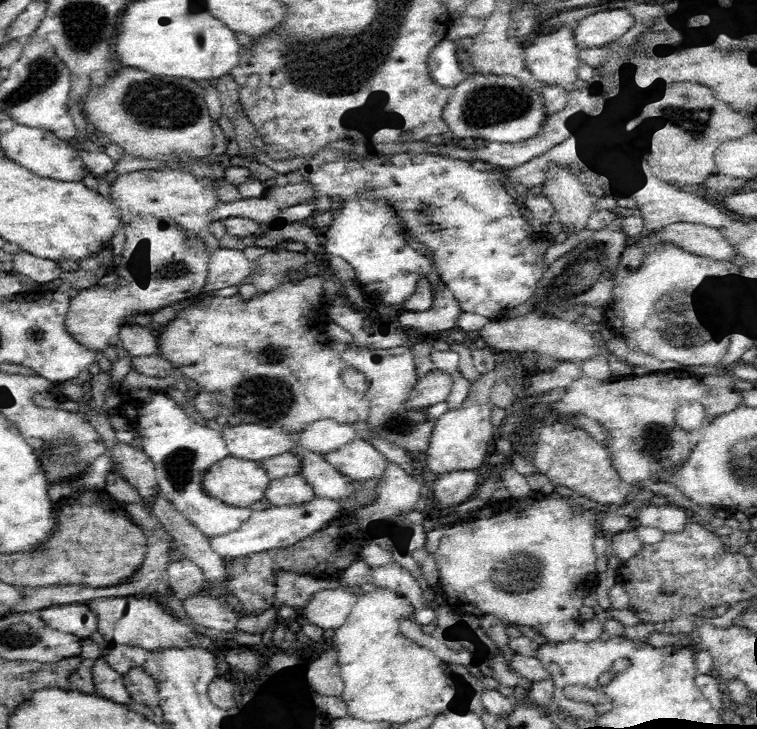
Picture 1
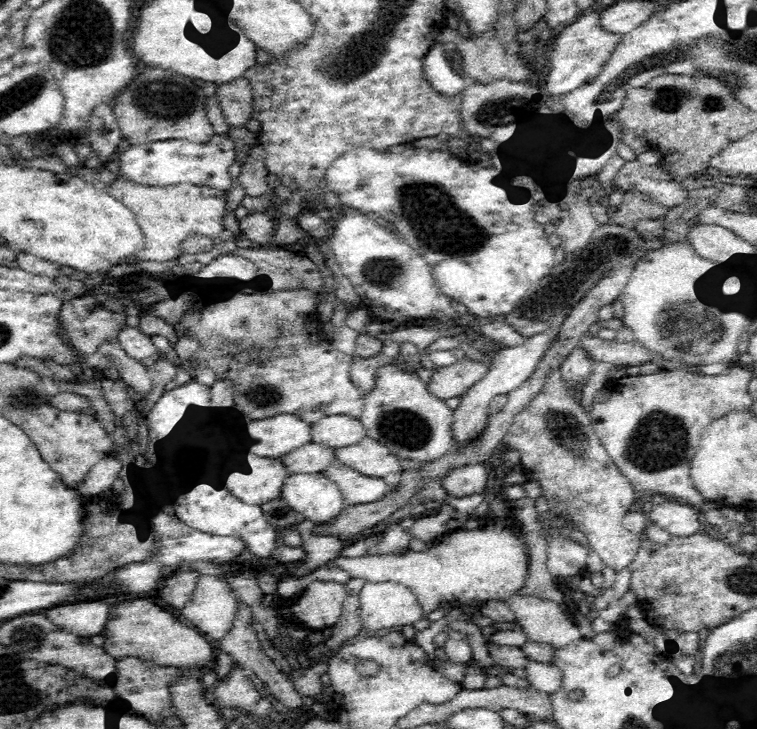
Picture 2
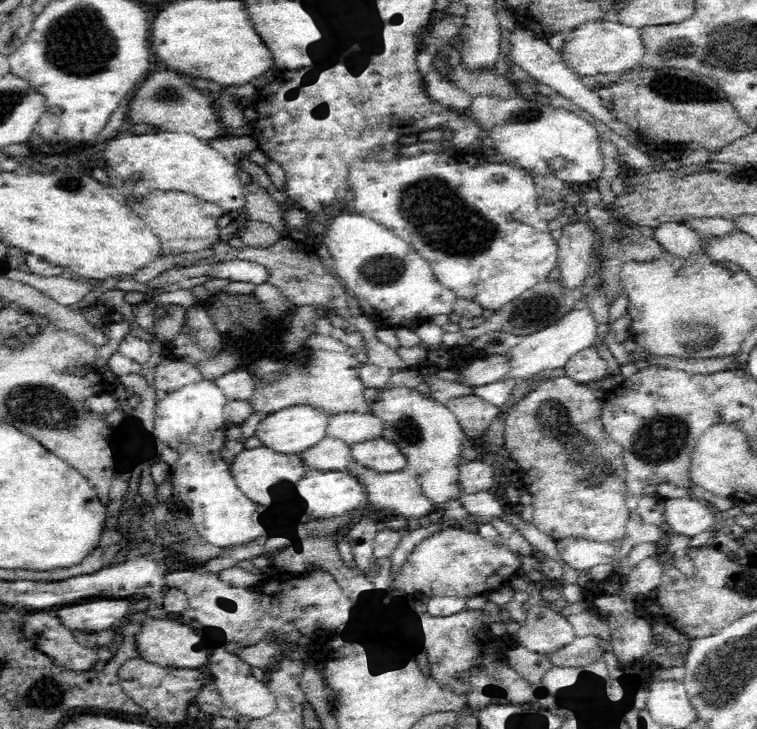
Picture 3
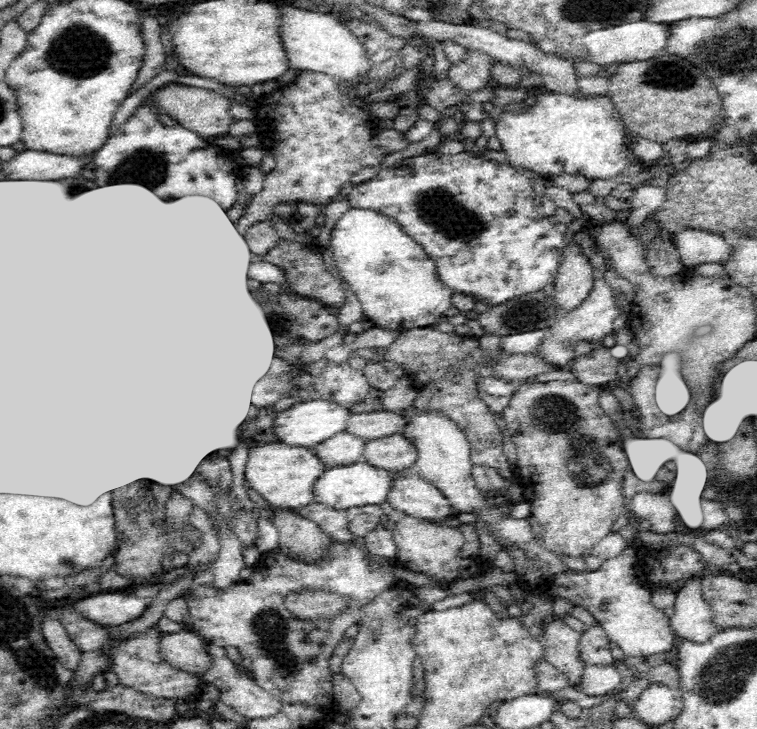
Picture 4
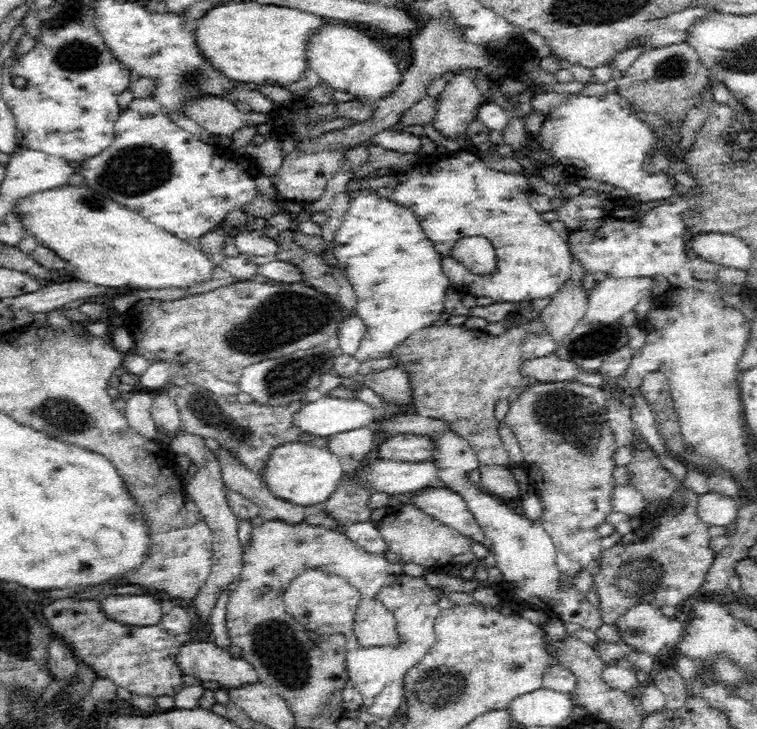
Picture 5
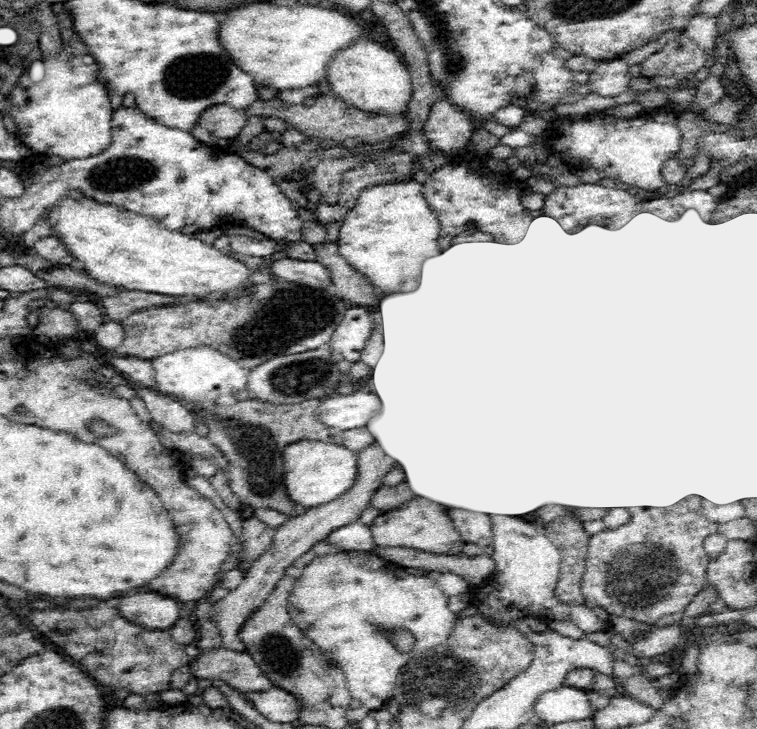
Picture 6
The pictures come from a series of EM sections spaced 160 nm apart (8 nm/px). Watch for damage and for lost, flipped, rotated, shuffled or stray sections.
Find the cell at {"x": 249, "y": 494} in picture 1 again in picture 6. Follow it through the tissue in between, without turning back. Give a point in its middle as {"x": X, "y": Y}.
{"x": 313, "y": 473}

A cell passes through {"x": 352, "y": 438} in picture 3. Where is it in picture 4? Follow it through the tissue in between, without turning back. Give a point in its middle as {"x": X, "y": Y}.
{"x": 374, "y": 426}

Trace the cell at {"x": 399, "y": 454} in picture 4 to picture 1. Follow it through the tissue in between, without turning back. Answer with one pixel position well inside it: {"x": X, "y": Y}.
{"x": 357, "y": 460}

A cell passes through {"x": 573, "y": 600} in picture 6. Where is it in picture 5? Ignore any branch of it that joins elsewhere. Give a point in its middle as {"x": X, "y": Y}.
{"x": 568, "y": 447}

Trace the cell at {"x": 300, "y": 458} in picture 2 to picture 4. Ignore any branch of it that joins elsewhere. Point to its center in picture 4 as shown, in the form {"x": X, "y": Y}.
{"x": 343, "y": 449}

